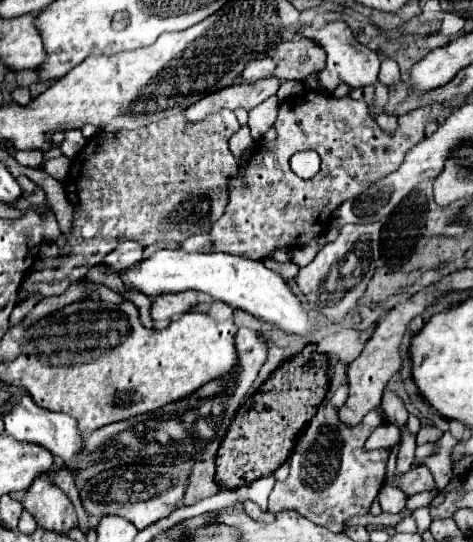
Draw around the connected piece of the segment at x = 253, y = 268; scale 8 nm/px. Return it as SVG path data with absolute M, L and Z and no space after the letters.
M162 248L152 258L138 262L136 266L122 272L124 282L146 294L150 300L162 294L174 294L184 290L200 290L210 294L214 300L222 300L232 308L250 312L280 330L296 336L308 336L314 332L314 322L306 312L300 298L290 290L288 282L274 270L268 270L260 260L234 256L226 252L184 252L180 248Z

